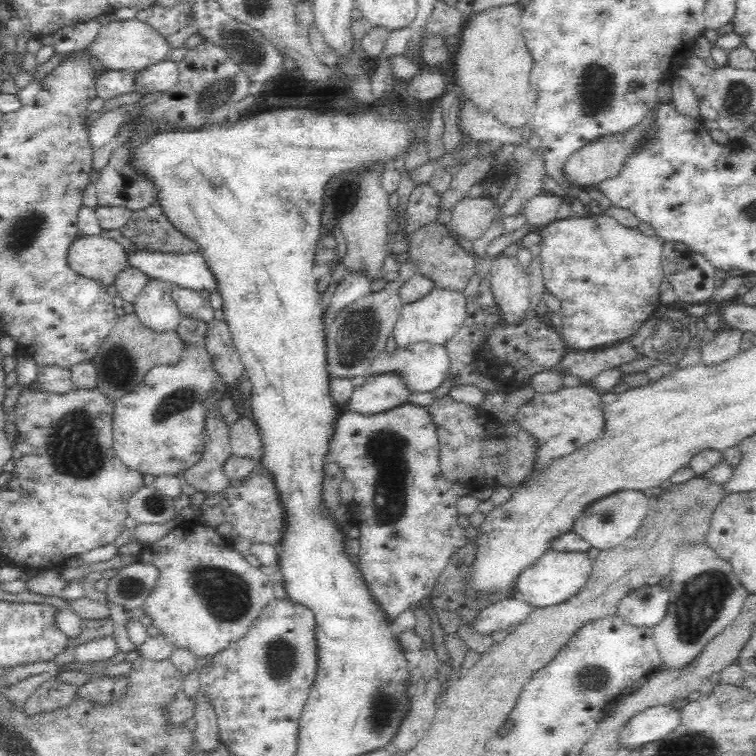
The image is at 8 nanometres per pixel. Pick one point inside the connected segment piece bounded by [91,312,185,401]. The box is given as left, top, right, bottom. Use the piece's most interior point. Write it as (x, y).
(131, 350)

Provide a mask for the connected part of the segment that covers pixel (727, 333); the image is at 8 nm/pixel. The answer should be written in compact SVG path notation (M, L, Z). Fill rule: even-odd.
M721 327L710 342L700 347L700 362L708 366L719 365L740 354L742 331Z

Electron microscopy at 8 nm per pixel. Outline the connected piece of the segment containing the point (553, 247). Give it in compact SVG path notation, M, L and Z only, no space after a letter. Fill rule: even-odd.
M605 214L568 216L556 219L539 228L542 235L540 257L545 288L560 300L559 315L562 327L559 335L564 344L576 351L614 344L632 338L636 333L636 322L645 321L648 316L658 314L660 284L664 282L662 251L665 238L659 234L646 236L638 227L628 228Z

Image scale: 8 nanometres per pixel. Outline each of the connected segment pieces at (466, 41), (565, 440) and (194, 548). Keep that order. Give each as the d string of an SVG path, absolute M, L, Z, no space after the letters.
M509 4L492 7L487 11L473 14L460 33L460 44L454 48L457 82L464 89L464 97L478 105L480 110L488 111L495 120L523 134L530 131L532 117L539 97L538 91L531 85L529 72L532 59L524 37L520 36L521 4Z
M584 383L577 387L564 387L557 393L538 393L528 405L522 406L517 422L541 440L537 462L566 454L574 450L574 444L596 438L602 430L602 410L598 403L599 392Z
M198 520L182 522L176 528L172 528L172 530L168 531L168 534L164 534L162 538L154 540L154 542L151 543L143 544L138 554L137 562L150 565L158 571L158 578L156 578L156 582L154 582L154 586L152 586L151 594L142 604L144 615L152 620L152 626L156 627L159 631L158 636L166 640L166 642L172 646L173 650L182 649L190 652L190 654L195 657L214 656L222 652L225 648L228 648L232 642L243 638L250 629L250 626L255 622L258 614L264 609L264 606L267 606L268 602L271 602L275 598L272 587L273 577L263 573L260 567L250 565L250 563L246 561L245 555L239 550L236 550L236 547L228 542L228 537L218 534L216 527L200 524Z

